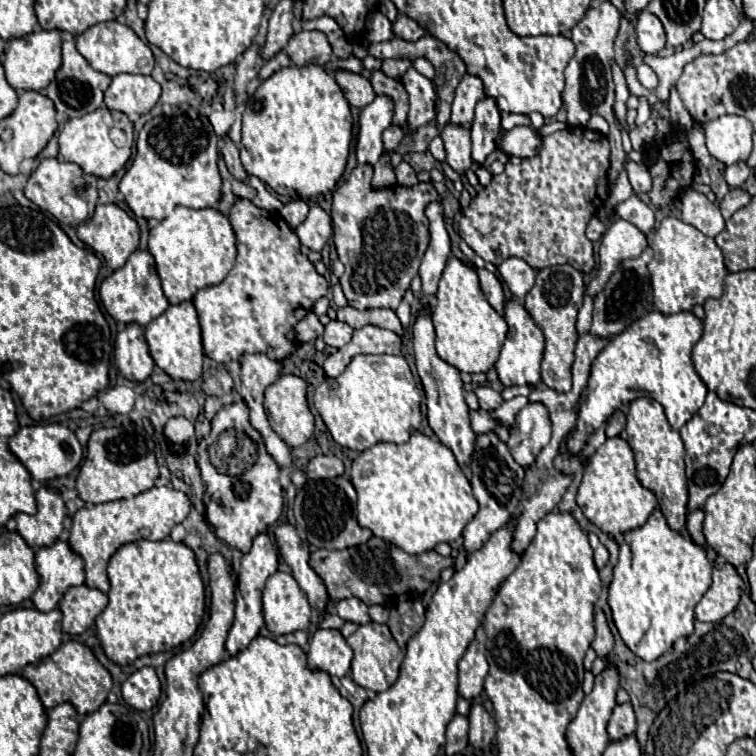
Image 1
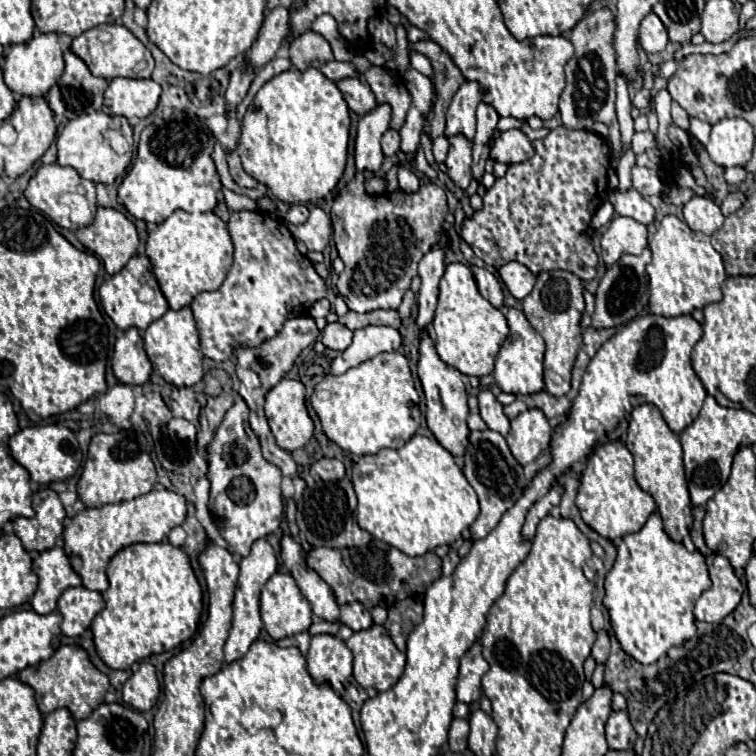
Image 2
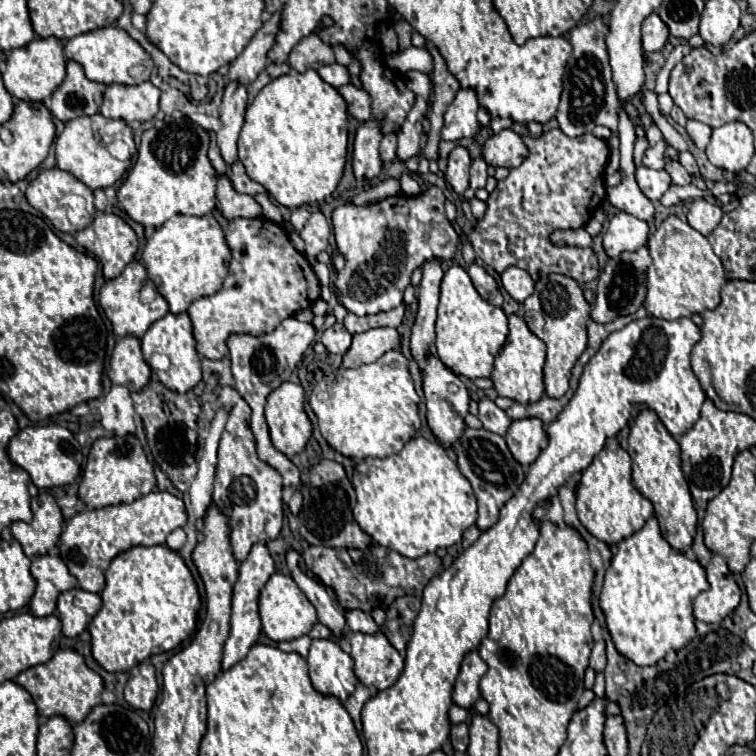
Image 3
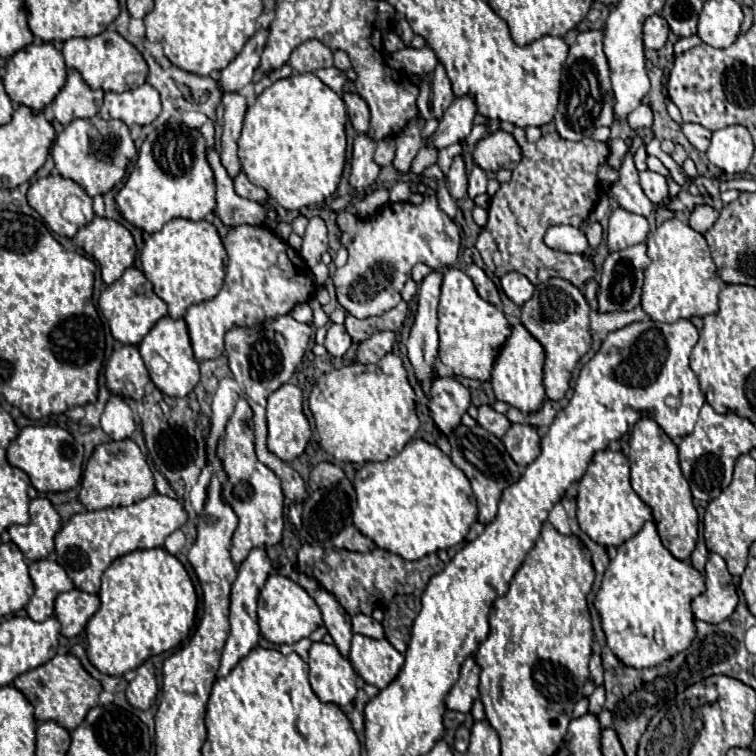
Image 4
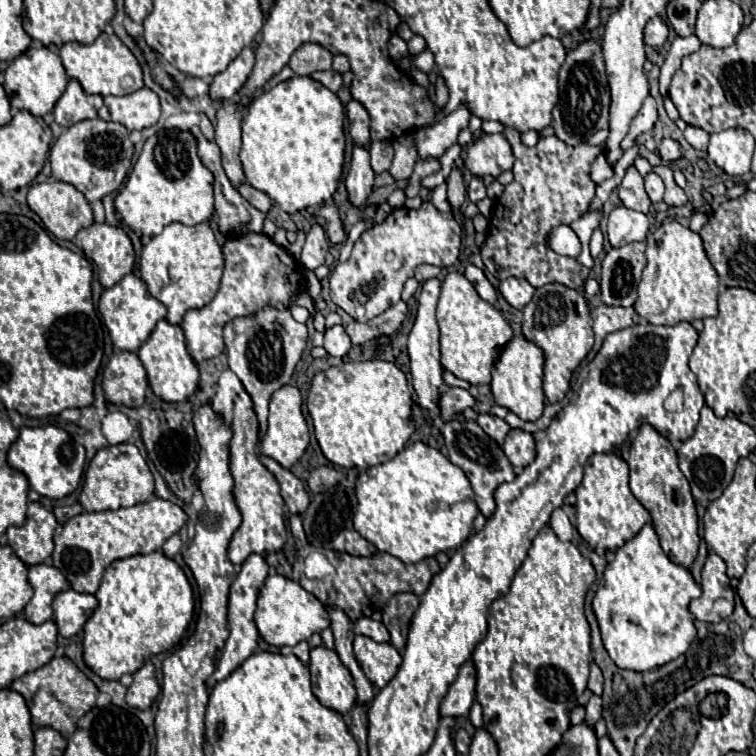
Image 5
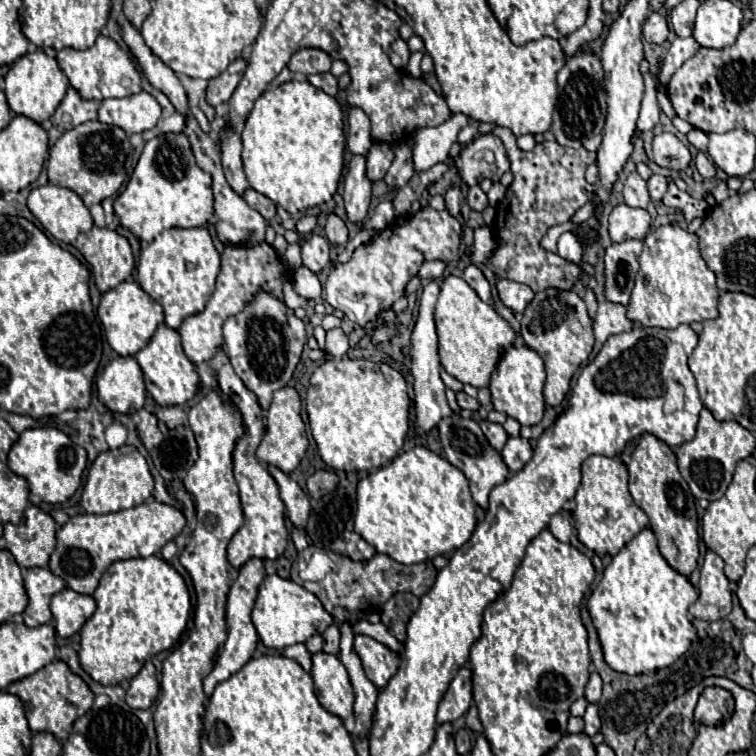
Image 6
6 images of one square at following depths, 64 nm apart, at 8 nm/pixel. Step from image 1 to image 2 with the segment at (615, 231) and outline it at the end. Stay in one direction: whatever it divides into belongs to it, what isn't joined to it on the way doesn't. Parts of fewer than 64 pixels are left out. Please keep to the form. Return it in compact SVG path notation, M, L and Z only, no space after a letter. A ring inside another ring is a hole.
M614 216L602 234L602 258L606 266L614 264L622 254L640 254L646 248L648 230L634 218Z

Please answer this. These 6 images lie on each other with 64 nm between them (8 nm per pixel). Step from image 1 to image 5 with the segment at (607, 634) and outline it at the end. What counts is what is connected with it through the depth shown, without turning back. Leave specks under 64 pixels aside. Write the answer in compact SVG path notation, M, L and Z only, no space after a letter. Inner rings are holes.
M592 662L590 664L590 680L588 680L588 690L592 692L592 694L596 694L596 696L600 696L602 694L602 672L600 672L600 668Z

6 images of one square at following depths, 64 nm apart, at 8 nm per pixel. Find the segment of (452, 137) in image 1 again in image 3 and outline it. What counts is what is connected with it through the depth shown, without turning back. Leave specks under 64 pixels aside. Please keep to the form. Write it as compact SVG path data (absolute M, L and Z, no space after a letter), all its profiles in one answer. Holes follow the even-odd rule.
M456 146L448 156L448 170L446 170L446 180L450 182L456 194L464 194L464 190L468 188L468 178L470 178L468 172L470 172L468 150Z

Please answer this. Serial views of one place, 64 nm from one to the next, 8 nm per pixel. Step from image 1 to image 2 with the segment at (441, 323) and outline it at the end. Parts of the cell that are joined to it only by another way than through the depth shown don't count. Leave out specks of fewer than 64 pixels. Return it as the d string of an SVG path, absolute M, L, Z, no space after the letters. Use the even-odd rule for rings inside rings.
M460 262L448 264L440 280L440 298L436 316L432 320L432 328L436 334L434 344L438 356L462 374L478 378L492 374L494 358L508 336L506 316L480 296L470 268Z

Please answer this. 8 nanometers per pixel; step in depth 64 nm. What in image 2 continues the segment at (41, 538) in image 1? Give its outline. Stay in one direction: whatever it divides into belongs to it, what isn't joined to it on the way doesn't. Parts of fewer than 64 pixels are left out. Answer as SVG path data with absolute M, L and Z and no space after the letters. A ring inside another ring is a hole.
M42 488L34 494L32 498L32 508L36 512L34 518L16 518L14 520L14 532L16 536L22 540L22 546L28 550L28 552L44 552L44 550L50 550L56 546L56 540L60 538L64 526L62 526L62 520L66 518L64 514L64 508L58 500L58 494L50 488Z

